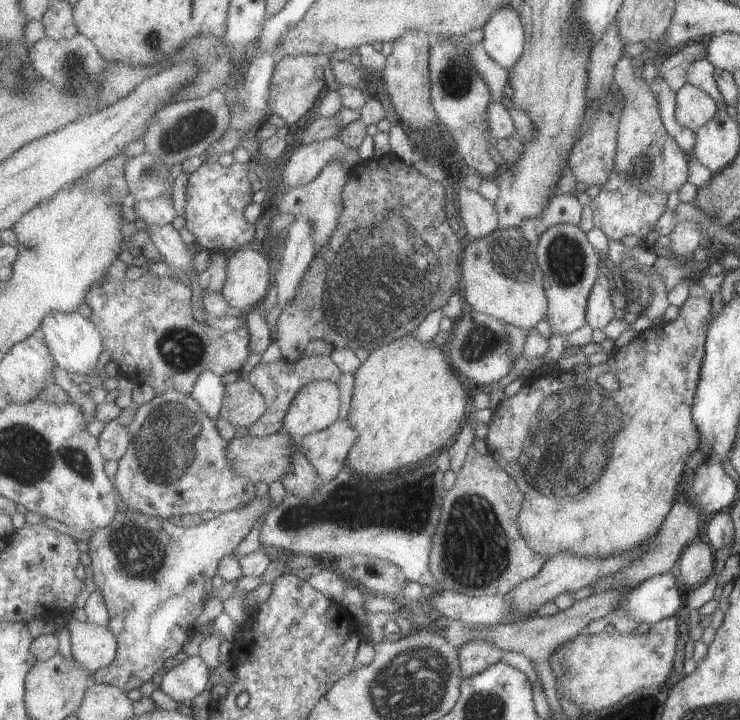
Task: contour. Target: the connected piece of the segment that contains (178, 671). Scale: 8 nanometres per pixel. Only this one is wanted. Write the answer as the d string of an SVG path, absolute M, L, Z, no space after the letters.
M200 654L193 655L187 662L183 661L183 664L178 665L169 669L163 675L160 685L156 687L176 702L188 703L205 688L210 687L211 668Z

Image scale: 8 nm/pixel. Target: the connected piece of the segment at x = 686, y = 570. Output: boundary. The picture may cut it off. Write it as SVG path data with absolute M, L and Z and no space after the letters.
M698 539L684 547L679 555L676 570L682 586L701 585L711 576L714 567L714 554L707 543Z

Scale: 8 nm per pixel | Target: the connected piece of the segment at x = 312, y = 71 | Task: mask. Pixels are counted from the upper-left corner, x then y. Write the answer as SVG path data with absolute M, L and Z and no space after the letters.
M302 54L278 59L271 85L270 109L285 120L286 126L293 126L315 106L325 84L324 63L320 56Z

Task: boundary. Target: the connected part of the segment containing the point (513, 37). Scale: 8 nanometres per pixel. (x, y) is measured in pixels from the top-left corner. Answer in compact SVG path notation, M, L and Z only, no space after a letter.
M512 6L497 7L482 24L482 45L500 67L509 70L518 60L524 43L524 28Z

